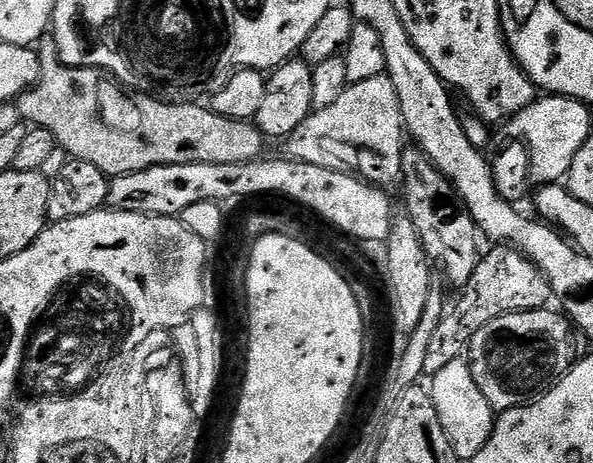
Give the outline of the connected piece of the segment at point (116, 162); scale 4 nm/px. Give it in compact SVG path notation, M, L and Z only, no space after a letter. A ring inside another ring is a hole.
M50 33L42 36L36 50L42 72L38 74L38 82L29 91L22 92L16 100L23 120L31 128L43 127L52 133L57 146L65 150L70 159L88 161L96 165L96 169L100 169L107 177L140 173L144 169L164 167L168 163L176 165L250 163L263 154L264 136L253 122L229 119L218 115L209 106L199 105L197 102L167 103L166 100L149 93L127 93L113 75L97 67L70 67L63 63L58 58L58 46L53 34Z

